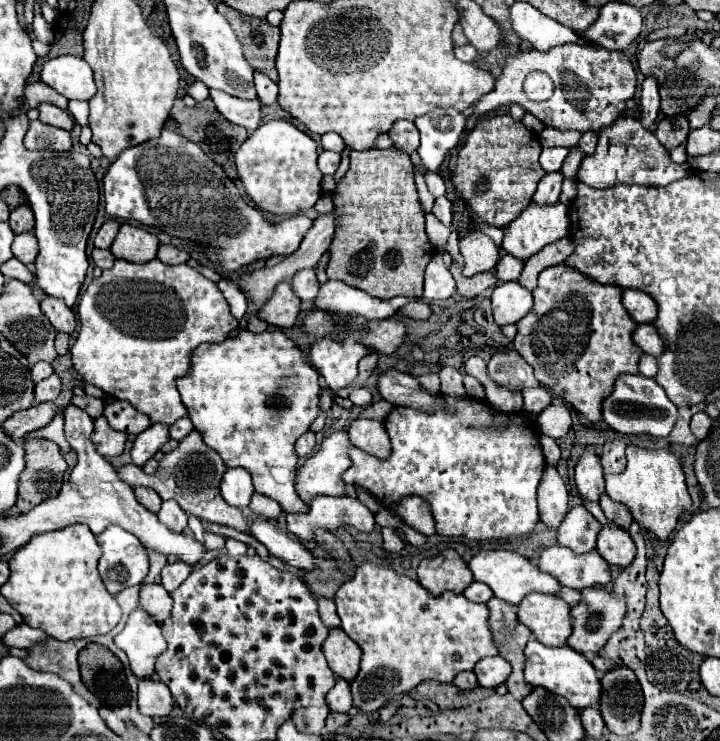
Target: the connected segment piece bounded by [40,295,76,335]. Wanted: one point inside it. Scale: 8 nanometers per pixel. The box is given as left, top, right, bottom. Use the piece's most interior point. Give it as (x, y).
(62, 318)

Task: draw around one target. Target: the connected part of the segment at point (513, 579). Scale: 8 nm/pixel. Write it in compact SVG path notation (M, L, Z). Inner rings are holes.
M500 549L500 551L480 551L476 557L472 557L470 569L472 569L476 581L486 583L500 601L506 601L510 605L518 605L532 591L558 595L560 589L562 589L562 585L558 583L556 577L540 571L526 557L522 557L514 551L504 551L504 549Z

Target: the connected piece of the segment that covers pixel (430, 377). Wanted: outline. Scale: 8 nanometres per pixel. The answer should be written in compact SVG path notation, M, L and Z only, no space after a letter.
M427 373L418 376L420 384L430 393L437 393L440 391L440 378L437 373Z

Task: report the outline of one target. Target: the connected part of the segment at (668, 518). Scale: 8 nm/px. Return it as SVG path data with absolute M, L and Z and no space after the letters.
M666 449L630 451L630 461L628 461L626 469L620 475L606 475L606 493L614 501L624 503L630 509L634 521L642 529L654 533L660 541L668 539L668 535L674 531L674 527L678 523L680 513L690 509L690 505L692 505L680 461L676 455L672 455Z

